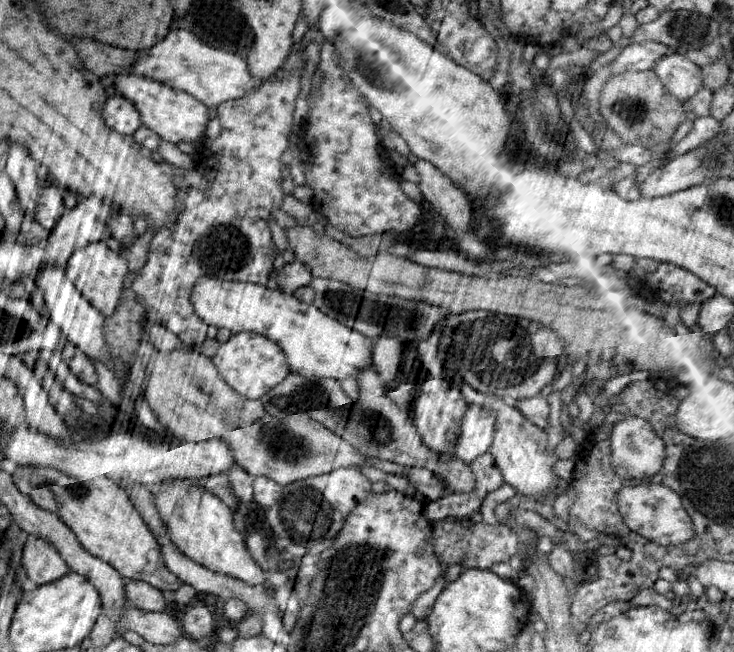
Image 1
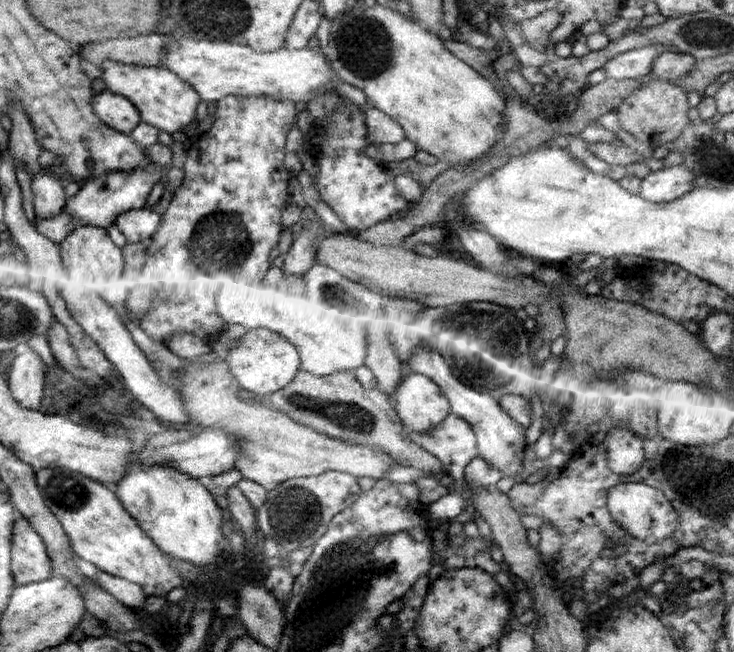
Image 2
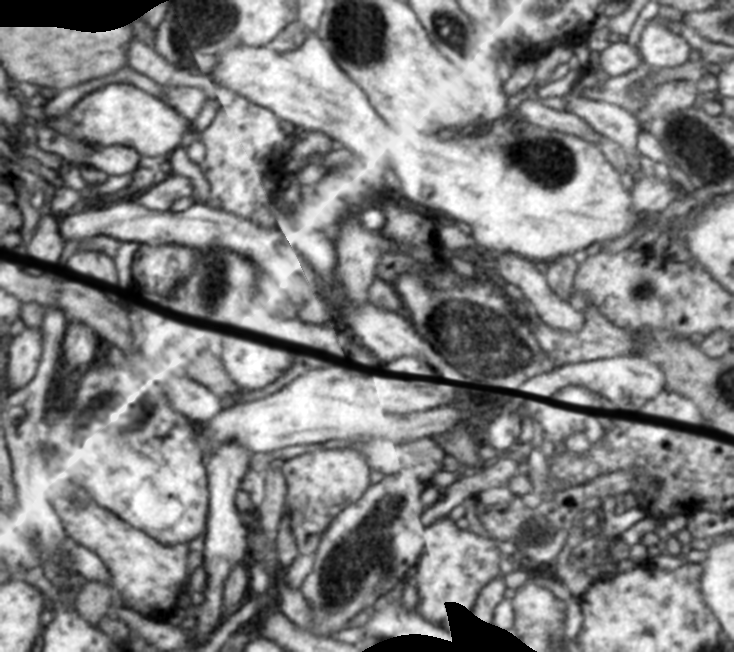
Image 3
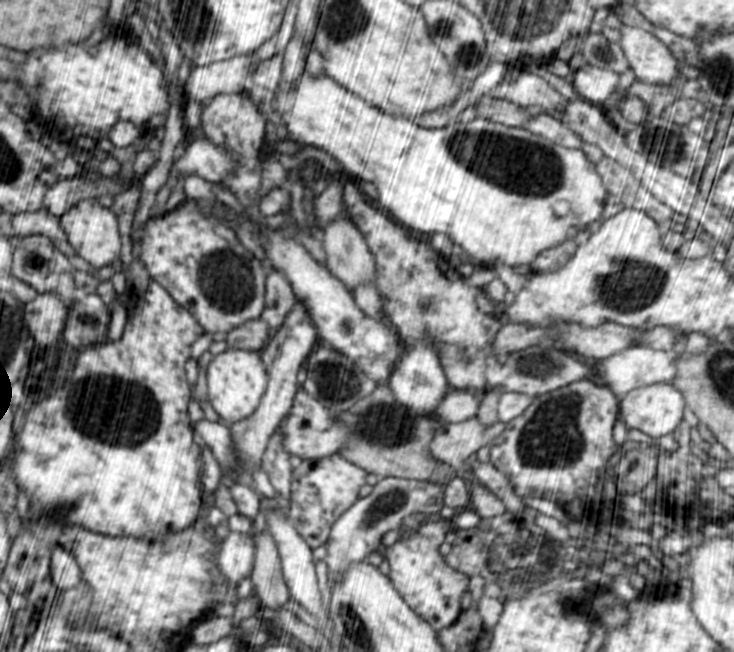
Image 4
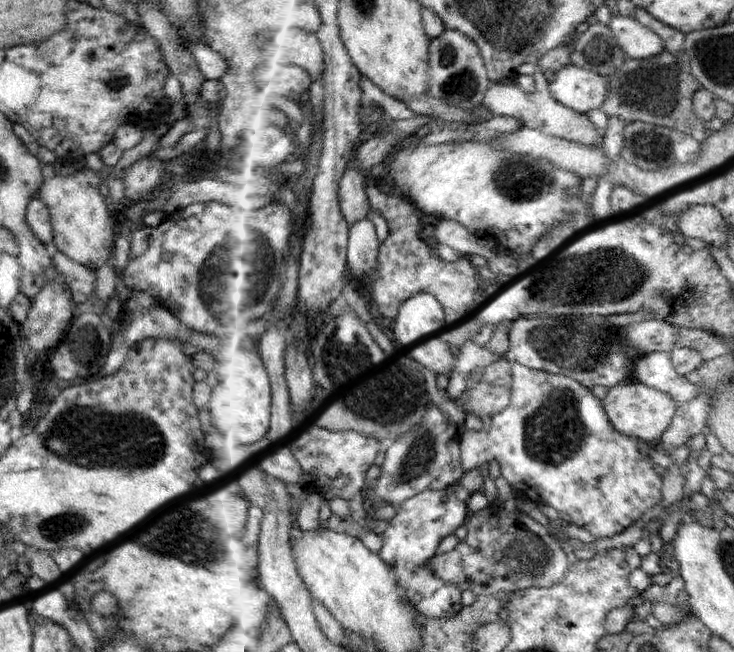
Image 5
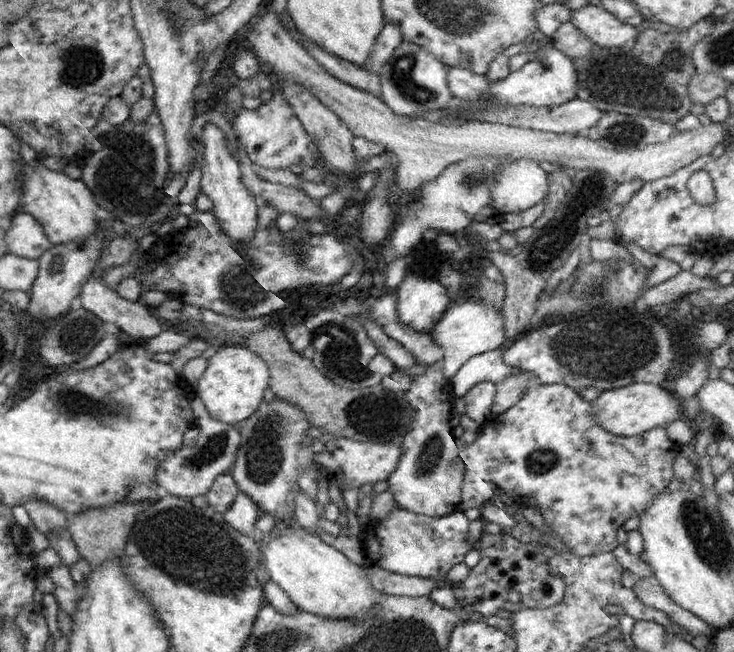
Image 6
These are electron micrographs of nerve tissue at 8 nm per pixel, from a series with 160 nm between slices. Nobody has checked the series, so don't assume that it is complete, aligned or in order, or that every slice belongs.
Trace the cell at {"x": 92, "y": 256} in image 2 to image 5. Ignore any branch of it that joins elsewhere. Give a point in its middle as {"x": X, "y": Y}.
{"x": 81, "y": 226}

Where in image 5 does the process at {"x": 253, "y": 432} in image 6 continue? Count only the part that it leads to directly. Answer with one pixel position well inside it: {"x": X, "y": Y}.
{"x": 278, "y": 574}

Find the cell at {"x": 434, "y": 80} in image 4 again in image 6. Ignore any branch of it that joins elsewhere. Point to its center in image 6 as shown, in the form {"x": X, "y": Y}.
{"x": 335, "y": 4}

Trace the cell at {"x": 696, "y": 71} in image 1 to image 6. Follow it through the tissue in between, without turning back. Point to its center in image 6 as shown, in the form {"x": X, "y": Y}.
{"x": 600, "y": 24}

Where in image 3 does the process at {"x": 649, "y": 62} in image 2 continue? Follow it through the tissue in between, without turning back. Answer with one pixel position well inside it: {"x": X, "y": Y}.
{"x": 618, "y": 58}

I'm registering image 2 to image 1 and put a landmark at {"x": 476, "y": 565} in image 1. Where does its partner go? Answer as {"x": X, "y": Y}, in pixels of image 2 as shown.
{"x": 467, "y": 566}

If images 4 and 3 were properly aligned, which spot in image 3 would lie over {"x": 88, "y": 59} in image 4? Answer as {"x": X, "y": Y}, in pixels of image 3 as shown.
{"x": 75, "y": 96}

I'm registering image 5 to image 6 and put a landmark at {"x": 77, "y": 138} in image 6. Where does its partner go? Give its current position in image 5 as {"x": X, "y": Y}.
{"x": 73, "y": 136}

